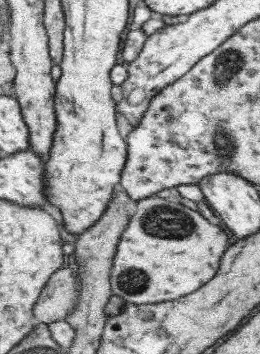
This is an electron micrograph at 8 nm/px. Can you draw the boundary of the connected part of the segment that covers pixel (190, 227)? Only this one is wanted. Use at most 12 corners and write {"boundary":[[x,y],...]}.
{"boundary":[[177,200],[130,205],[112,257],[125,304],[194,294],[227,235]]}

